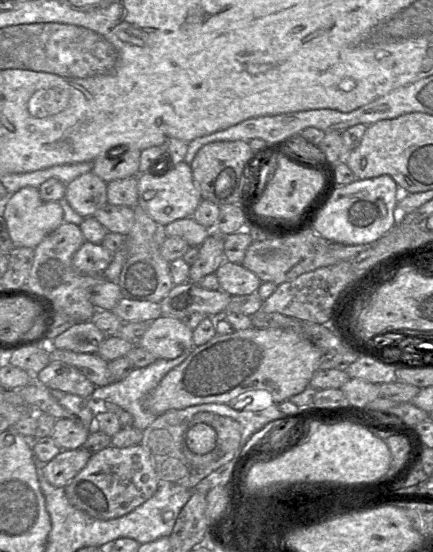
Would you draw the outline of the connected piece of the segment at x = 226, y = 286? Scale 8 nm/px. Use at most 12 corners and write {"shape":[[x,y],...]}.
{"shape":[[225,260],[215,272],[231,296],[257,293],[262,281],[242,264]]}

